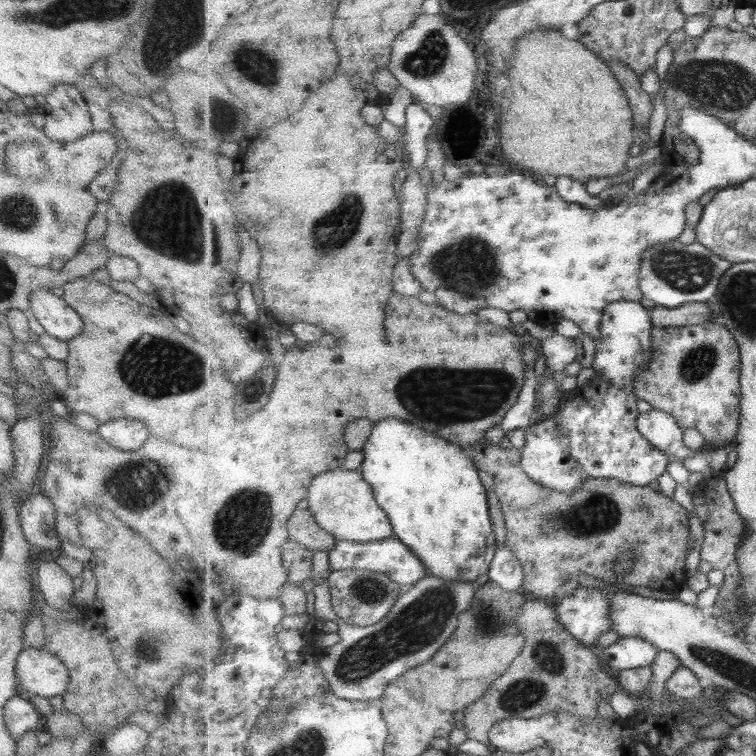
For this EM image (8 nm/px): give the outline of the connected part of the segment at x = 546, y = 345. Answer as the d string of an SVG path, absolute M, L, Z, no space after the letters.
M555 332L549 338L541 341L543 352L543 365L556 376L562 377L565 368L577 360L577 346L574 340Z

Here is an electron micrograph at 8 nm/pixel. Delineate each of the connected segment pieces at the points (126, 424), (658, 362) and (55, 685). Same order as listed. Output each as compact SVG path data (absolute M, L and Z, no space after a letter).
M115 418L99 423L97 430L105 442L122 451L138 449L149 436L145 423L135 419Z
M705 321L687 327L654 327L655 354L649 367L635 379L634 391L655 410L672 414L685 430L695 428L705 435L704 448L715 450L736 443L742 417L742 358L734 335L723 325Z
M23 648L15 660L15 673L19 688L31 695L51 698L67 689L67 668L46 648Z

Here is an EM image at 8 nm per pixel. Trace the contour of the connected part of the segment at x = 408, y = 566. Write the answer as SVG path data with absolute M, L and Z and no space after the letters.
M396 536L379 542L339 541L335 549L330 552L330 564L333 571L356 569L389 575L395 583L401 586L414 586L427 577L426 567L422 564L422 560Z

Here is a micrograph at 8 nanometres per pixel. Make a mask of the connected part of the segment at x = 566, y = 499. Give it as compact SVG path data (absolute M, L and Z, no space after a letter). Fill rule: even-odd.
M481 441L469 451L479 470L494 476L496 493L506 516L508 536L506 546L514 552L524 566L524 592L533 601L548 601L555 597L565 582L577 580L585 573L595 580L607 584L621 583L629 586L645 586L652 590L677 592L687 585L685 560L691 546L689 516L685 508L673 498L661 494L647 486L635 486L615 478L587 478L583 489L566 493L549 488L534 479L523 470L522 449L505 449L498 444ZM634 550L636 558L632 570L624 576L618 576L618 558Z

